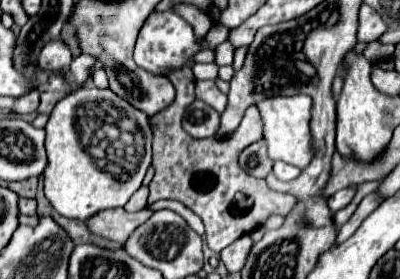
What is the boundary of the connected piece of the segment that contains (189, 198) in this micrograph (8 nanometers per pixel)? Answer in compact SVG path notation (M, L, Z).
M180 67L180 71L172 71L172 75L166 77L176 87L176 99L170 107L160 111L160 115L148 119L154 133L152 167L156 169L156 175L150 183L148 203L156 203L160 199L174 199L184 203L204 221L208 247L216 253L220 253L238 237L260 227L272 213L286 217L292 211L296 199L288 193L268 189L264 179L244 175L244 171L238 167L240 151L262 139L262 121L258 109L254 105L248 107L242 123L230 137L192 139L182 129L181 122L186 107L196 98L194 75L188 67Z

